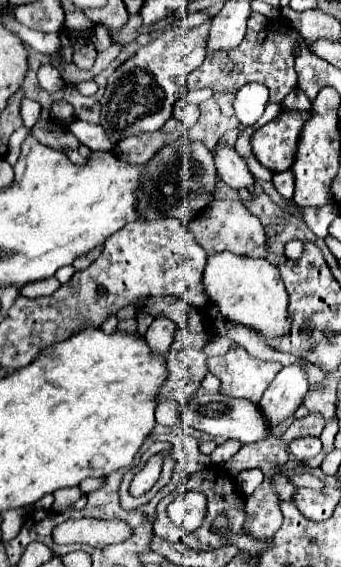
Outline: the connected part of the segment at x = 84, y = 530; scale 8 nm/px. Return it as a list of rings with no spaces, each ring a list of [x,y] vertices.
[[[80,518],[56,526],[52,538],[60,544],[84,542],[92,546],[107,546],[123,542],[131,534],[131,528],[122,521]]]

